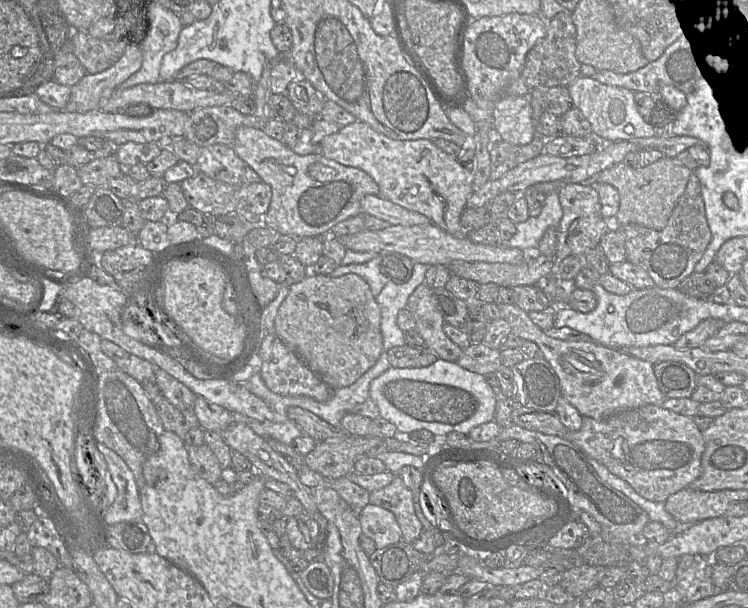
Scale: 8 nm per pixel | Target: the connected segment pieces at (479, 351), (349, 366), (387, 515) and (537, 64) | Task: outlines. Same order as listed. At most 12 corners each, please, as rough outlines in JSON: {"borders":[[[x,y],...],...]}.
{"borders":[[[472,343],[456,363],[485,376],[502,367],[500,349]],[[308,271],[273,332],[332,389],[383,350],[356,274]],[[368,503],[359,512],[362,533],[376,548],[402,540],[395,515]],[[571,11],[547,21],[521,78],[532,90],[581,76]]]}

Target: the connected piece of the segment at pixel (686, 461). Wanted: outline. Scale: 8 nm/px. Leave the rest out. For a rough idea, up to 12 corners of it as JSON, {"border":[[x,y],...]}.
{"border":[[650,404],[565,438],[664,502],[701,474],[693,418]]}

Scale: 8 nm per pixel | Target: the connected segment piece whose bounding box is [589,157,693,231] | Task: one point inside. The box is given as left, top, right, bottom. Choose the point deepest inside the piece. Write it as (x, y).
(648, 195)

